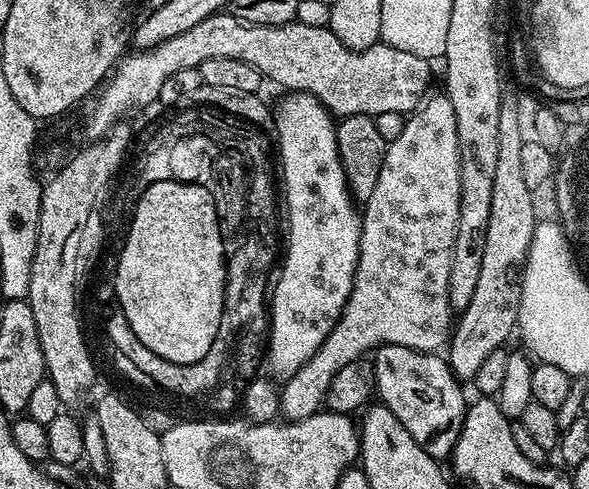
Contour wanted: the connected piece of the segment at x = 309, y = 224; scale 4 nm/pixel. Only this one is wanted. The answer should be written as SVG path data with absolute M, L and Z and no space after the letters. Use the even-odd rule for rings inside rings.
M288 91L284 96L287 97L273 108L273 132L277 137L277 164L282 171L285 186L285 251L269 296L271 368L280 378L289 377L301 370L301 366L305 366L305 362L313 358L321 342L325 342L325 338L341 318L357 270L361 223L361 212L347 186L347 175L343 169L341 154L337 150L336 117L331 115L331 111L322 102L313 98L313 94Z

